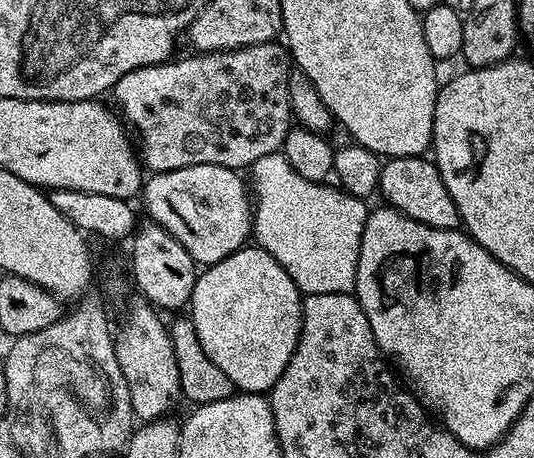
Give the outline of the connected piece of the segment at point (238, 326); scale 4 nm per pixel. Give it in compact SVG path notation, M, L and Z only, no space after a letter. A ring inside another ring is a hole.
M242 247L236 249L227 259L202 268L197 274L193 294L189 297L188 308L193 309L191 320L207 359L231 379L231 383L240 392L268 394L269 390L283 375L287 363L297 346L301 334L301 303L303 294L297 284L275 263L275 259L266 249L260 247Z

